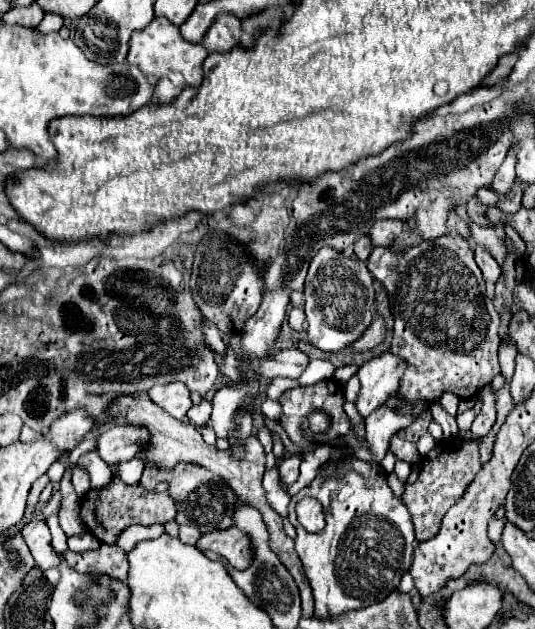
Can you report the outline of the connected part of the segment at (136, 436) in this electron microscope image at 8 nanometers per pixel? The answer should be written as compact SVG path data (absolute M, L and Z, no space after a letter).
M115 424L99 434L97 452L109 466L115 466L115 462L131 460L135 454L145 450L151 444L149 436L151 434L145 426Z

